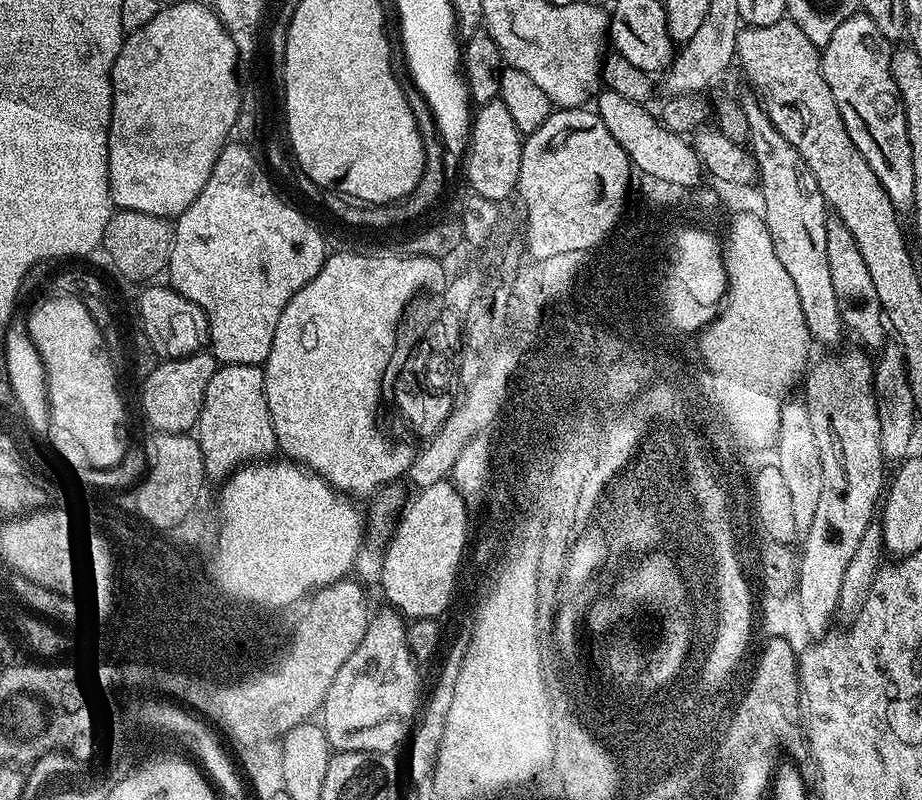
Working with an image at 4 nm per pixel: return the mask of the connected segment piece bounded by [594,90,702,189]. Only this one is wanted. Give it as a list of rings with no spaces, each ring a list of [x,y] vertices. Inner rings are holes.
[[[604,90],[596,98],[595,112],[602,118],[602,122],[606,122],[606,130],[614,134],[614,142],[618,142],[622,150],[626,150],[637,173],[653,175],[655,178],[662,178],[663,181],[693,189],[699,185],[700,176],[702,177],[700,159],[695,147],[689,141],[687,144],[684,141],[687,139],[681,133],[665,128],[653,113],[652,117],[647,112],[649,109],[645,105],[627,101],[616,92]]]

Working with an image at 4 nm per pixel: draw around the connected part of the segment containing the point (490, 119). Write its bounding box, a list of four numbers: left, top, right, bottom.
[462,98,524,202]

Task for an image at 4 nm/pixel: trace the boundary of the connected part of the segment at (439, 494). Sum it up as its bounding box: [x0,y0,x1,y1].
[380,479,470,618]

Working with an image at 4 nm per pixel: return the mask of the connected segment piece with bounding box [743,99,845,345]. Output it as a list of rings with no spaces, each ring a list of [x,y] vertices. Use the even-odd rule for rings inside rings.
[[[755,99],[743,101],[744,113],[750,122],[748,144],[752,157],[756,159],[758,189],[764,199],[762,215],[770,230],[770,242],[774,242],[774,254],[782,261],[786,274],[794,281],[798,290],[798,302],[802,302],[802,318],[806,318],[808,333],[820,344],[836,344],[840,332],[845,331],[840,319],[840,297],[838,287],[832,281],[834,266],[827,261],[827,224],[830,209],[824,203],[822,190],[810,174],[810,166],[802,162],[802,154],[782,138],[782,134],[770,122],[763,107]],[[753,100],[753,101],[752,101]]]

